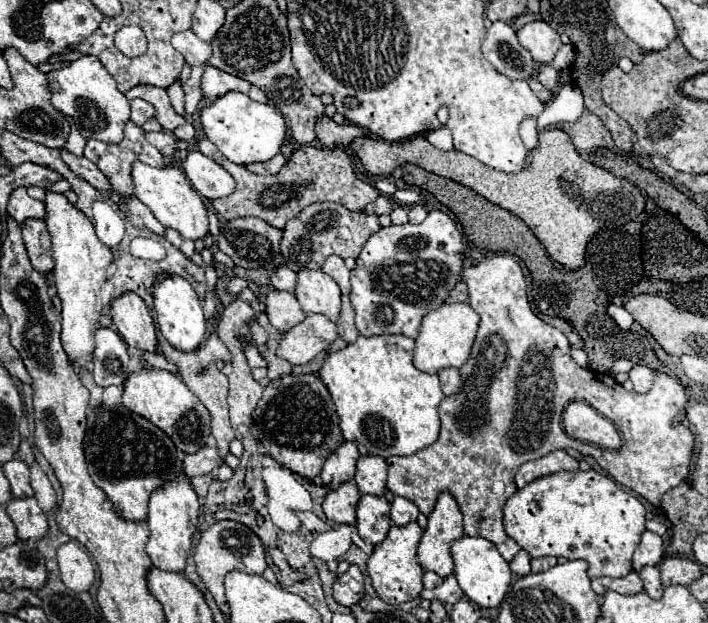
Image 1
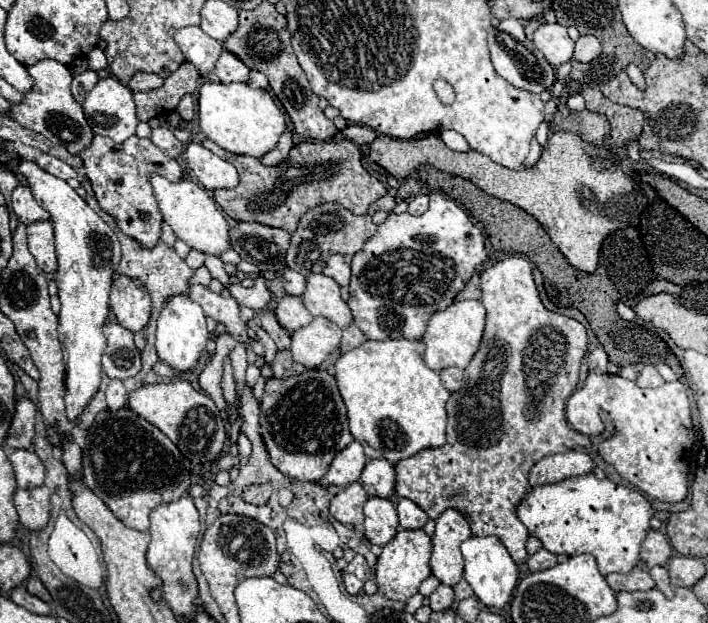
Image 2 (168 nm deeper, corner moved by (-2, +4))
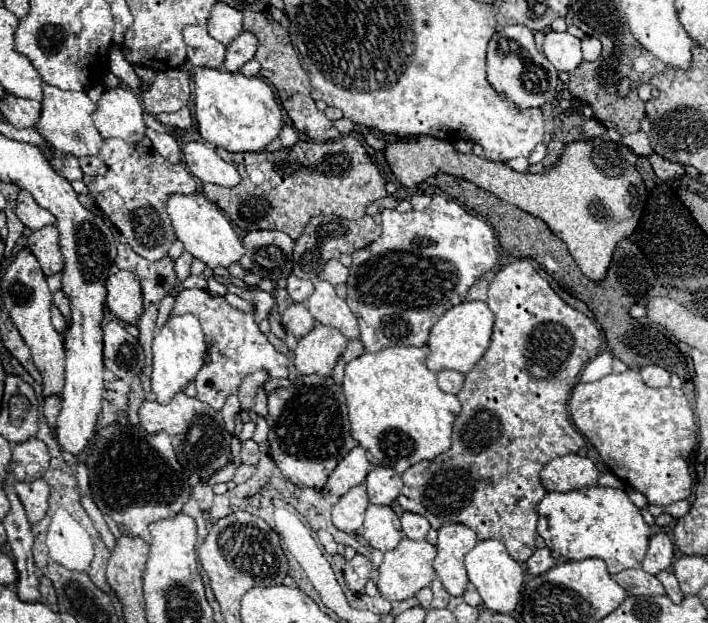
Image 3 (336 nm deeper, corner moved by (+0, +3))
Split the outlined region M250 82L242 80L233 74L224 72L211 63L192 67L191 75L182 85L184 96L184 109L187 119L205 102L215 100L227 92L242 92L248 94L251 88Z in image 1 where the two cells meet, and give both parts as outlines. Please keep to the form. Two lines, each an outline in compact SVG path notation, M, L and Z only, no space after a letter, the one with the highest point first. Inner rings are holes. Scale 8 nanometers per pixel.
M211 63L204 65L204 71L201 80L202 97L205 102L215 100L227 92L242 92L248 94L251 88L250 82L242 80L233 74L224 72Z
M204 65L192 67L191 75L182 85L184 96L184 109L187 119L195 112L199 112L199 107L203 104L201 80L204 71Z

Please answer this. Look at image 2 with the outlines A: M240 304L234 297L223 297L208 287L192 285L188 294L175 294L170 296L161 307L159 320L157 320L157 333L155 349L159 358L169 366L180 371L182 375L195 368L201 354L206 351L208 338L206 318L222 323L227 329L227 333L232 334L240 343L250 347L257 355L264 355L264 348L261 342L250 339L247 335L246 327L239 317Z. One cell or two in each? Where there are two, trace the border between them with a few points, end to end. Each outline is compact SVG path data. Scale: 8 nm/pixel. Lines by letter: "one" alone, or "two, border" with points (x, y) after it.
A: two, border (188, 294), (199, 306), (207, 317)

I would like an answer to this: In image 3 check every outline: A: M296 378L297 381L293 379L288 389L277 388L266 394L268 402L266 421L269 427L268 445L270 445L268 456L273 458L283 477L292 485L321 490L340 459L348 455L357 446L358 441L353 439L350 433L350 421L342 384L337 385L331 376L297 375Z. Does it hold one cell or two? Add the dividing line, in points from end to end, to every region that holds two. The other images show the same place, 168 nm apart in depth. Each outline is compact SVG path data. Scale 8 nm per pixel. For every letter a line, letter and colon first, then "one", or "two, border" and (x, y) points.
A: one

